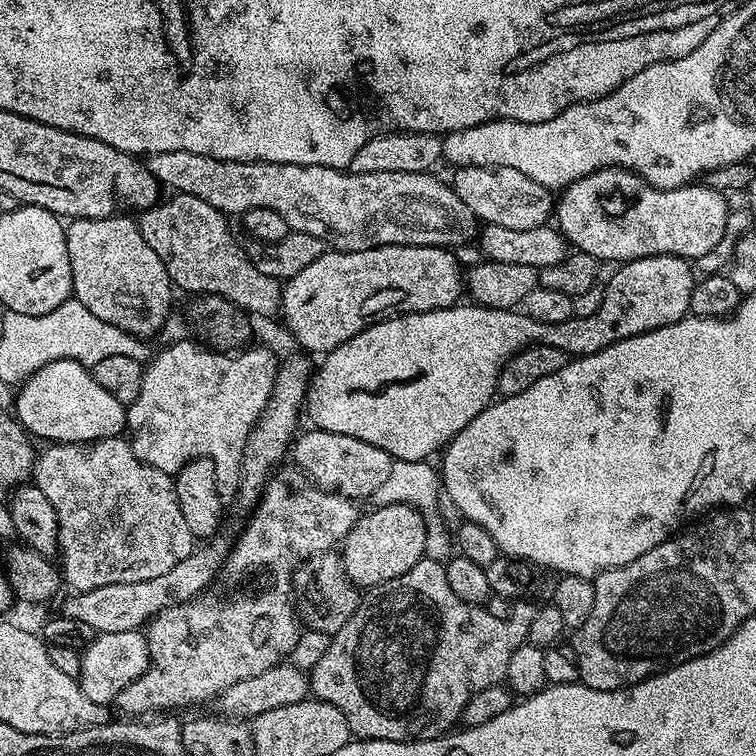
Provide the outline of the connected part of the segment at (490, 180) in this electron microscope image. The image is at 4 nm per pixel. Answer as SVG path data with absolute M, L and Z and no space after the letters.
M466 166L453 171L450 187L468 209L476 215L477 221L494 226L507 226L509 230L534 230L548 224L554 216L554 196L549 188L526 178L522 170L510 170L510 166L501 168L483 168Z

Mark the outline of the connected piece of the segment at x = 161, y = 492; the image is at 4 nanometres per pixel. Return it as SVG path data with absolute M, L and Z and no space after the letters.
M115 436L89 445L49 443L45 448L48 449L36 458L34 483L54 508L58 572L73 593L96 590L110 583L156 578L193 552L194 537L178 506L175 479L154 466L146 466L134 454L127 439Z

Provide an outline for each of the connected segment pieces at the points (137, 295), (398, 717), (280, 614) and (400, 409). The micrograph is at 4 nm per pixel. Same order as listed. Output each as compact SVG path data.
M117 214L100 219L73 220L65 227L65 232L73 297L96 318L118 326L132 336L149 338L148 336L155 333L157 335L171 315L174 285L158 254L154 253L142 238L139 223L135 219L124 217L124 214Z
M427 558L406 574L363 593L360 605L346 626L328 641L326 654L310 669L310 692L315 699L342 710L342 718L358 740L433 740L461 723L466 702L486 686L507 677L510 654L528 639L537 605L520 598L511 605L509 618L494 618L484 606L467 604L450 590L444 564Z
M295 466L277 467L272 477L268 479L268 485L264 487L264 493L260 495L260 500L255 508L251 509L248 525L240 532L236 544L231 545L230 551L226 559L226 568L233 572L236 576L256 576L259 572L269 572L272 575L272 585L264 588L261 592L236 592L233 596L208 596L209 594L201 594L196 599L186 601L184 604L170 606L166 610L162 610L156 616L152 617L146 628L146 639L148 642L148 658L149 666L142 675L134 682L130 682L130 686L126 686L126 690L122 690L115 698L115 707L120 707L128 718L144 718L149 714L164 714L167 708L184 708L187 704L204 704L207 700L215 701L230 686L234 686L238 682L246 682L246 678L254 678L258 674L262 674L266 670L270 670L275 664L281 663L285 658L291 657L292 647L300 641L302 631L301 621L298 619L297 609L294 604L288 601L288 588L290 592L290 577L304 561L310 559L314 554L322 554L323 552L333 551L337 546L343 545L346 534L350 534L350 530L355 526L358 519L357 505L349 500L346 496L339 496L337 492L328 492L324 488L319 488L313 480L300 471Z
M647 256L646 258L638 258L637 260L629 260L621 263L617 268L620 269L609 280L606 280L604 284L602 306L598 306L598 310L594 310L594 314L577 316L566 322L554 322L553 324L534 322L534 318L530 318L527 314L519 310L513 310L511 308L484 308L475 302L461 302L454 308L439 308L438 310L430 310L429 312L415 312L414 314L406 314L405 316L394 316L390 320L371 324L366 330L354 334L354 338L342 342L342 346L338 346L334 351L327 353L321 359L324 361L318 364L318 367L313 371L311 381L308 385L306 416L309 416L313 420L313 425L316 428L321 428L334 434L346 434L350 438L358 438L362 442L370 442L370 446L378 446L378 450L386 450L386 454L390 454L393 460L405 460L406 462L428 460L432 458L432 455L436 451L437 455L441 450L447 448L448 443L462 429L470 426L470 422L474 422L474 418L478 418L478 414L482 414L482 410L486 410L488 405L493 403L494 397L497 395L496 387L498 386L498 378L502 374L506 362L510 362L510 358L514 358L524 348L529 348L531 344L554 346L558 350L567 352L569 357L579 358L581 356L589 356L590 354L598 354L598 350L606 350L606 346L610 346L614 342L622 342L631 336L646 334L650 330L658 330L662 326L670 326L674 322L683 320L685 316L689 315L690 294L692 293L694 283L694 268L683 256Z

